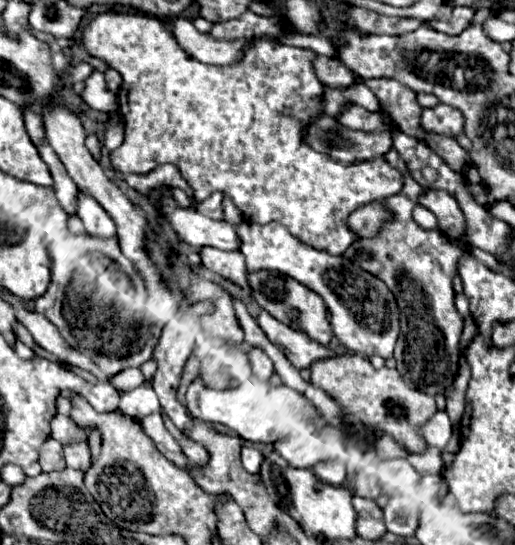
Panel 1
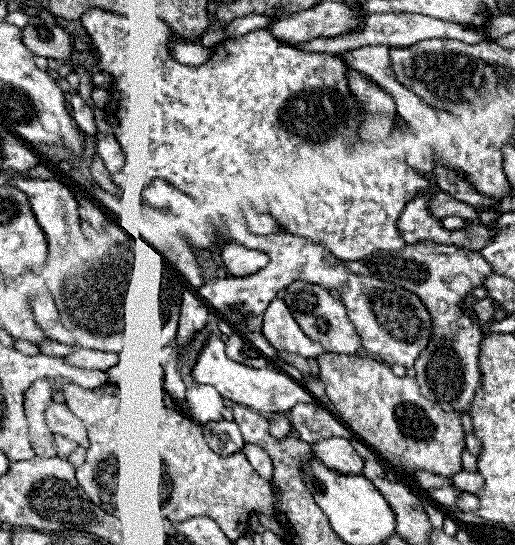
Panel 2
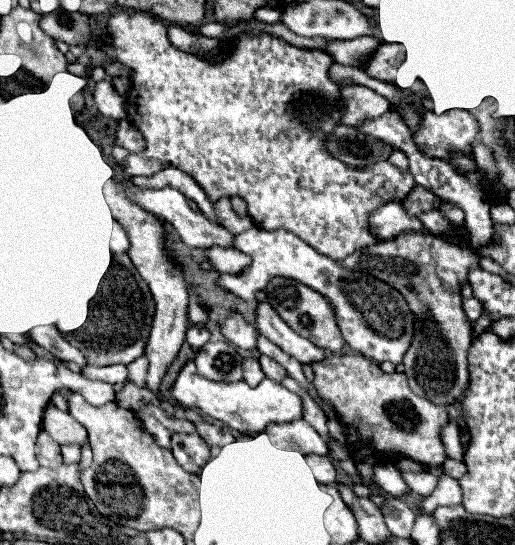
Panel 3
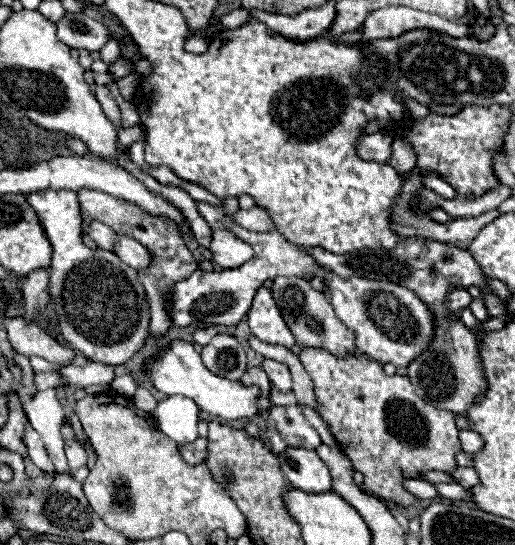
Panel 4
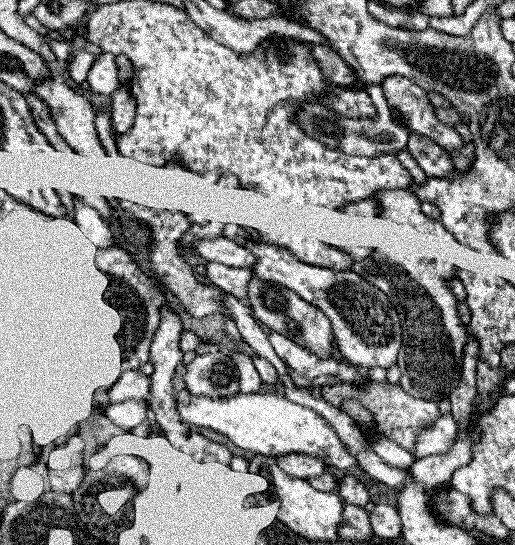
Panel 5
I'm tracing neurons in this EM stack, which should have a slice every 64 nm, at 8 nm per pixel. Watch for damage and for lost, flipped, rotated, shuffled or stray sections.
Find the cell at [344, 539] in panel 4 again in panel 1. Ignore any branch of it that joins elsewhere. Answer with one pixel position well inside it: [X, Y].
[325, 513]

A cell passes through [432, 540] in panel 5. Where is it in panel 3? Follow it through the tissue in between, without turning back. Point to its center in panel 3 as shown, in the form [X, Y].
[426, 535]

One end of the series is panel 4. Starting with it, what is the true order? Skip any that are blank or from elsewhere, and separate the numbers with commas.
4, 2, 3, 1, 5

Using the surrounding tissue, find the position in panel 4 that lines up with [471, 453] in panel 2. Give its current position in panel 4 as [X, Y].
[461, 448]

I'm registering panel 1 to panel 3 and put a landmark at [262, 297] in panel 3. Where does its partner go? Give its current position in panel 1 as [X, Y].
[255, 292]

